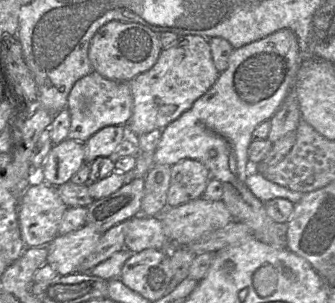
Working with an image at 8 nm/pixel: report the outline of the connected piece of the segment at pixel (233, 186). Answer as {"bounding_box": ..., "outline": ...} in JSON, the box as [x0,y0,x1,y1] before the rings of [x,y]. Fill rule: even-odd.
{"bounding_box":[153,29,302,249],"outline":[[[290,29],[278,30],[263,39],[233,49],[227,68],[219,74],[211,88],[190,109],[162,129],[153,155],[154,165],[172,166],[183,159],[202,163],[210,176],[222,184],[221,200],[234,221],[248,225],[255,239],[280,249],[287,246],[287,223],[271,219],[264,203],[246,185],[247,175],[253,173],[248,148],[255,127],[270,120],[294,85],[302,59],[297,37]]]}

